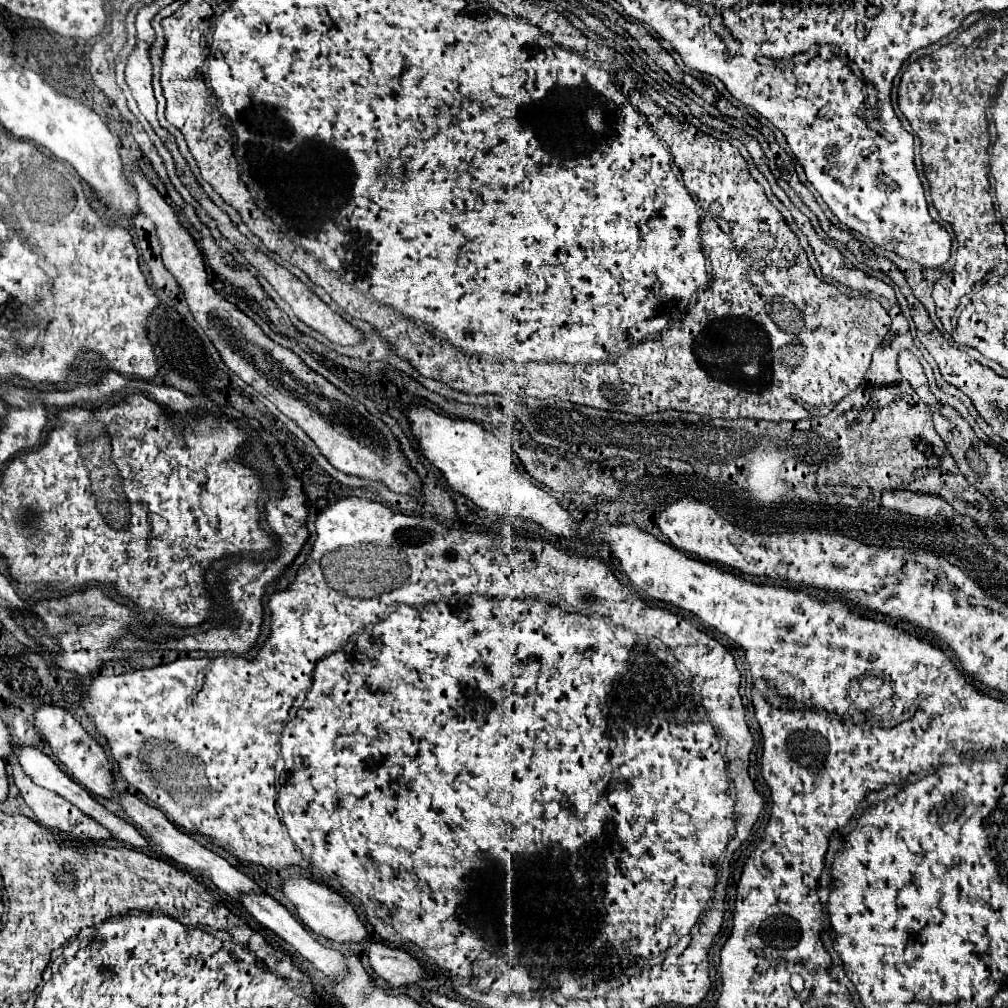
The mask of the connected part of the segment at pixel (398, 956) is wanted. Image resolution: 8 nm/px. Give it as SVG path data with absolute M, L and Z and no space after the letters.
M369 936L363 940L371 968L377 976L387 980L393 988L409 986L413 982L423 980L425 972L421 970L419 962L411 958L401 948L389 948L385 944L375 944Z

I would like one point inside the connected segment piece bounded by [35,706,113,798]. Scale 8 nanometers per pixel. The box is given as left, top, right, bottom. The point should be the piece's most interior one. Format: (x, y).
(85, 761)

